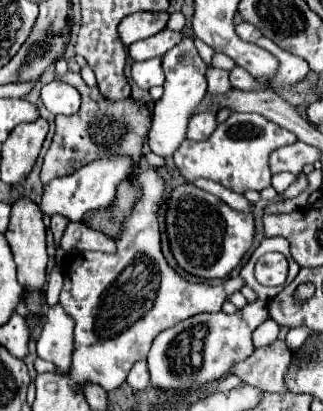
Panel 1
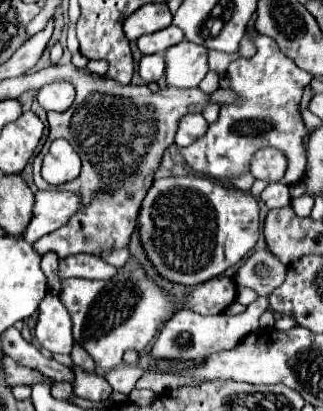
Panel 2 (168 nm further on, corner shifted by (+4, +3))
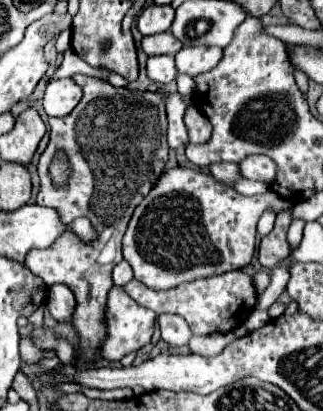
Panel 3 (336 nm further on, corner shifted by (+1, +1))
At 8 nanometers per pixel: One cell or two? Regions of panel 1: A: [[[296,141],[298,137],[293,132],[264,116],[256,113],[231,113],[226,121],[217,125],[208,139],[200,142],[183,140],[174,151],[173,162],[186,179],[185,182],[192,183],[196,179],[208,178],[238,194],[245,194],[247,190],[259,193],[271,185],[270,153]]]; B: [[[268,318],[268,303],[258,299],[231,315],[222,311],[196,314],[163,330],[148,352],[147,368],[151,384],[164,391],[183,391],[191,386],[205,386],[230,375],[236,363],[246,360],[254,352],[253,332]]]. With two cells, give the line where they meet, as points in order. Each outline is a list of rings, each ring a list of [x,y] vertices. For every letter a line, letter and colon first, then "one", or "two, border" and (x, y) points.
A: one
B: one

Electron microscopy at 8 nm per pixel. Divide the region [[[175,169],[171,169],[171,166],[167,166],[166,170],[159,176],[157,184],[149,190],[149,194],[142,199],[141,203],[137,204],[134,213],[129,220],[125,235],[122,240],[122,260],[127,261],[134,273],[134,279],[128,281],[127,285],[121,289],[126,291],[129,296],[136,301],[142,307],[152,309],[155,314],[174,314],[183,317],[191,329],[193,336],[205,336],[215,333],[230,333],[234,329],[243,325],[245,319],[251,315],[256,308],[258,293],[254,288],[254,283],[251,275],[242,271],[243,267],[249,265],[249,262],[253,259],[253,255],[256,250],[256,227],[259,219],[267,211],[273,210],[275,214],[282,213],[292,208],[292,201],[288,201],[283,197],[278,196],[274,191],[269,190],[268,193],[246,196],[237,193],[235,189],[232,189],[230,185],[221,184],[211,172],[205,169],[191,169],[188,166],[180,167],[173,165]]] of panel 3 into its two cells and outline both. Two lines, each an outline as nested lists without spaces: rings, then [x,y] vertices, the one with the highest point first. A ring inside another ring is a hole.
[[[176,164],[173,167],[175,169],[167,166],[157,184],[137,204],[122,240],[122,260],[131,265],[134,278],[150,289],[165,290],[199,278],[242,270],[256,252],[256,227],[262,214],[270,210],[279,214],[292,208],[292,201],[272,190],[255,196],[241,195],[230,185],[221,184],[205,169]]]
[[[242,270],[199,278],[165,290],[150,289],[134,278],[121,289],[136,303],[152,309],[157,315],[168,313],[183,317],[193,336],[233,332],[243,325],[245,319],[255,310],[258,297],[251,275]]]

